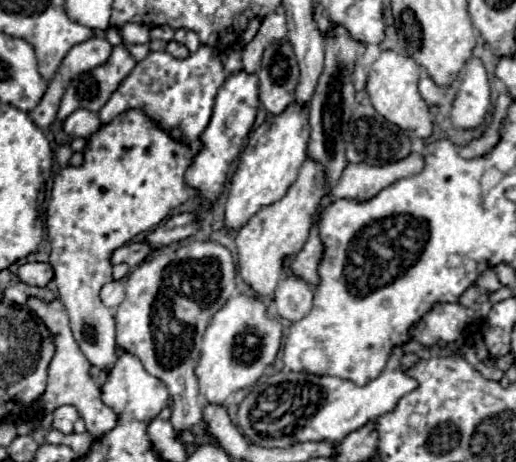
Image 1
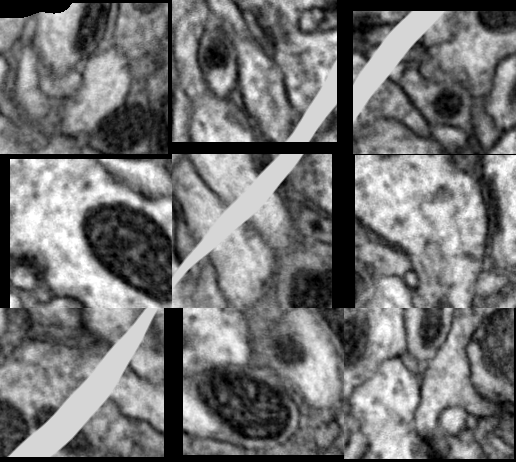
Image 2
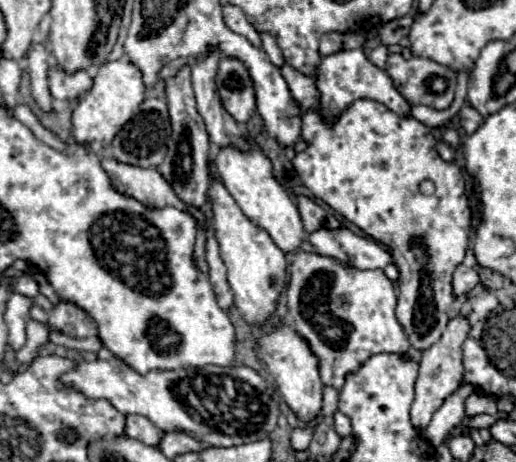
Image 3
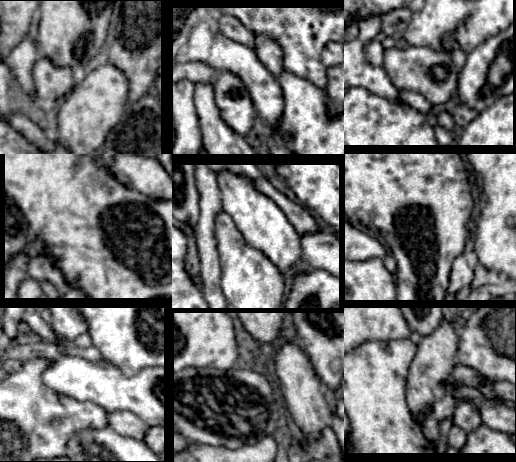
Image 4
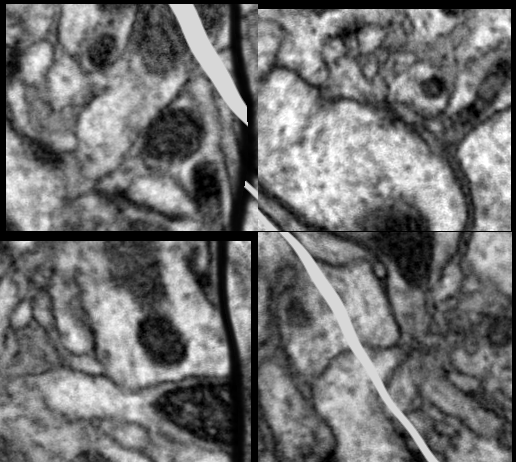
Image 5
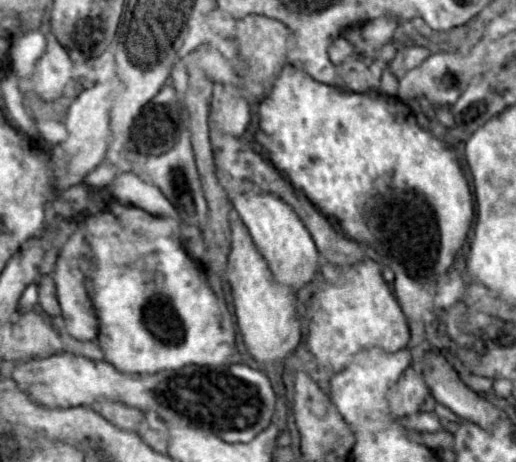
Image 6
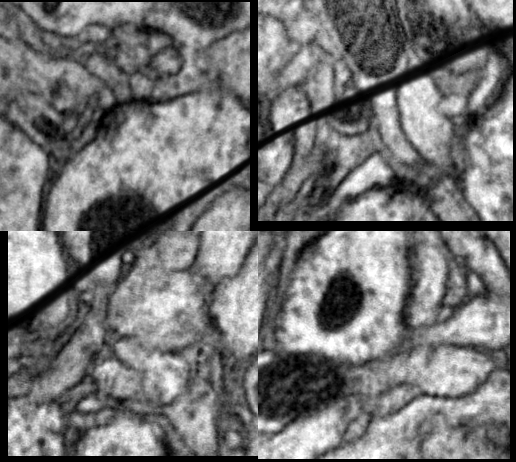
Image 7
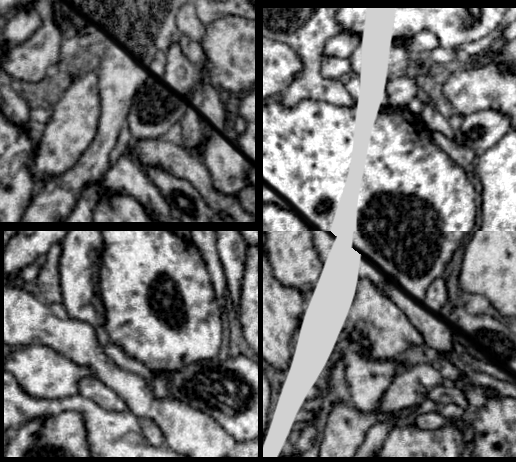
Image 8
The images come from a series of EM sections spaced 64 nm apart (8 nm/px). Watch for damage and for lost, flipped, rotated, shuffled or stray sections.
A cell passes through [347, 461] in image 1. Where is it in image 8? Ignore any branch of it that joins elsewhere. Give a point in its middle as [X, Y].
[107, 398]

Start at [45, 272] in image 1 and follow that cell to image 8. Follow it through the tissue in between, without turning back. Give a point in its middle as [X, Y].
[436, 297]

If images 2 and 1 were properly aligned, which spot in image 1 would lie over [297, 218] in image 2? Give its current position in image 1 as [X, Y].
[210, 214]

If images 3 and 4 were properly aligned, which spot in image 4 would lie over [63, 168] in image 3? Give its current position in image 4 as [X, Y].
[68, 157]

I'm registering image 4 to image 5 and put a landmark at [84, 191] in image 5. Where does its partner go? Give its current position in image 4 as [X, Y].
[79, 172]

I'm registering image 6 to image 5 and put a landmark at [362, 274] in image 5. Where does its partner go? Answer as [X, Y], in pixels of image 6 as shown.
[371, 276]

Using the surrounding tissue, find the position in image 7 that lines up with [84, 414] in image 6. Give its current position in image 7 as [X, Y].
[421, 403]

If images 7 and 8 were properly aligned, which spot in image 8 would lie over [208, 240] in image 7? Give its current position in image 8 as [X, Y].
[308, 237]

